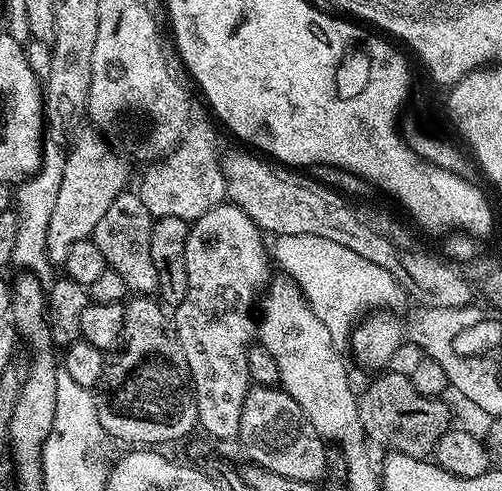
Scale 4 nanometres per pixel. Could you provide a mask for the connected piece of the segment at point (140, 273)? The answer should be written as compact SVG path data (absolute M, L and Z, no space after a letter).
M127 189L116 197L106 210L93 234L97 249L101 249L107 266L113 269L113 273L118 273L125 280L128 292L136 296L154 296L159 289L157 268L153 266L153 253L149 253L152 222L151 214L145 209L138 194L134 190Z

